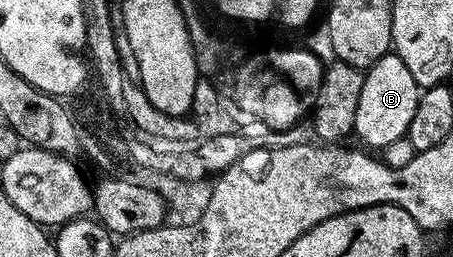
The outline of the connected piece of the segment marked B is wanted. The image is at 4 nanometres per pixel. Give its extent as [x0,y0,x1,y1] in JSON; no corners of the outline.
[354,53,422,149]

